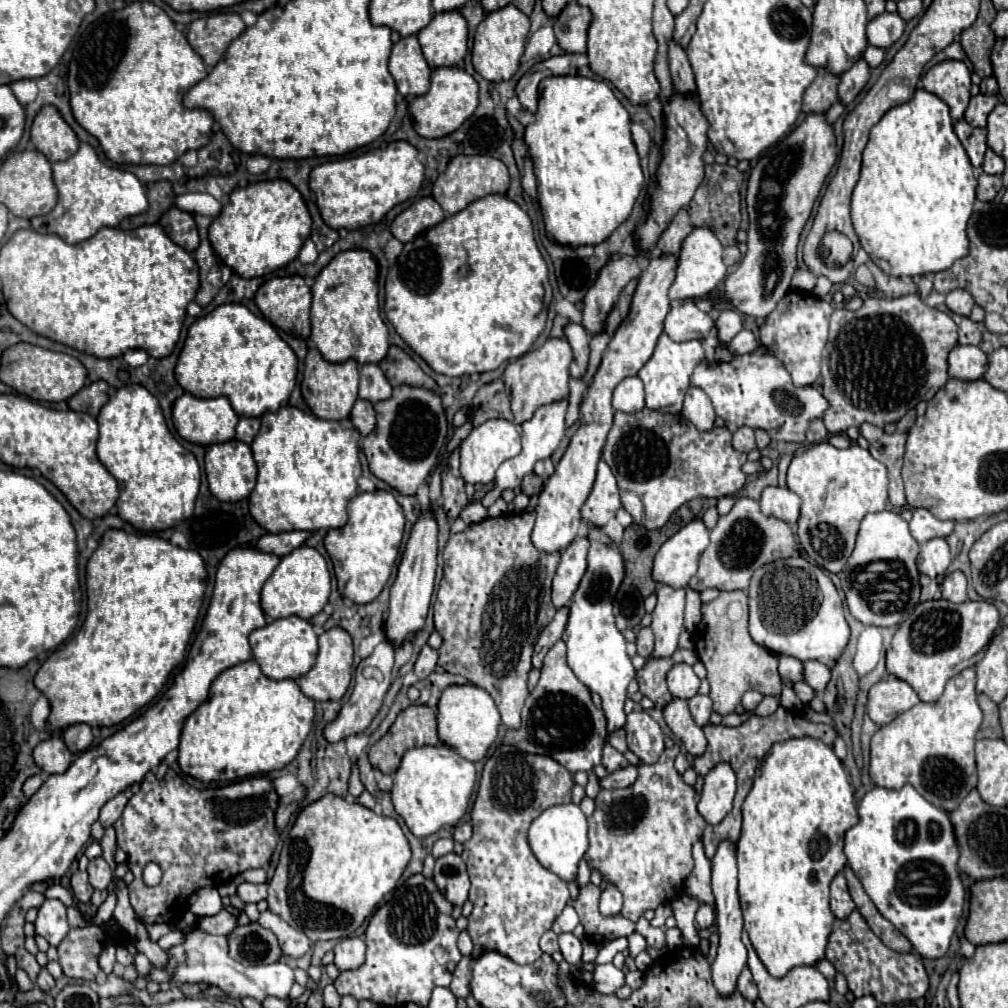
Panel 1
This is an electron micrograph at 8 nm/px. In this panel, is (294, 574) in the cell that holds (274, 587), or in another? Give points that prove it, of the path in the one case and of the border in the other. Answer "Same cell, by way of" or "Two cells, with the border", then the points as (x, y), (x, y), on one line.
Same cell, by way of (284, 582)

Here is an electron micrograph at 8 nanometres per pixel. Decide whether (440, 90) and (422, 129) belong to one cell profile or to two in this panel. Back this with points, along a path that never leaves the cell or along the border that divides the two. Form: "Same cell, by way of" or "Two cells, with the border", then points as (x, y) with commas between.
Same cell, by way of (430, 132)

